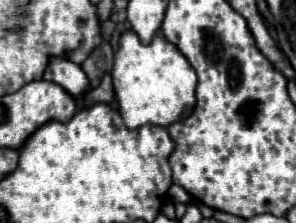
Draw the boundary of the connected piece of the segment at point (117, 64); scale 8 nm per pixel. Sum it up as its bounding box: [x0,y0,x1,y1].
[112,31,196,129]

